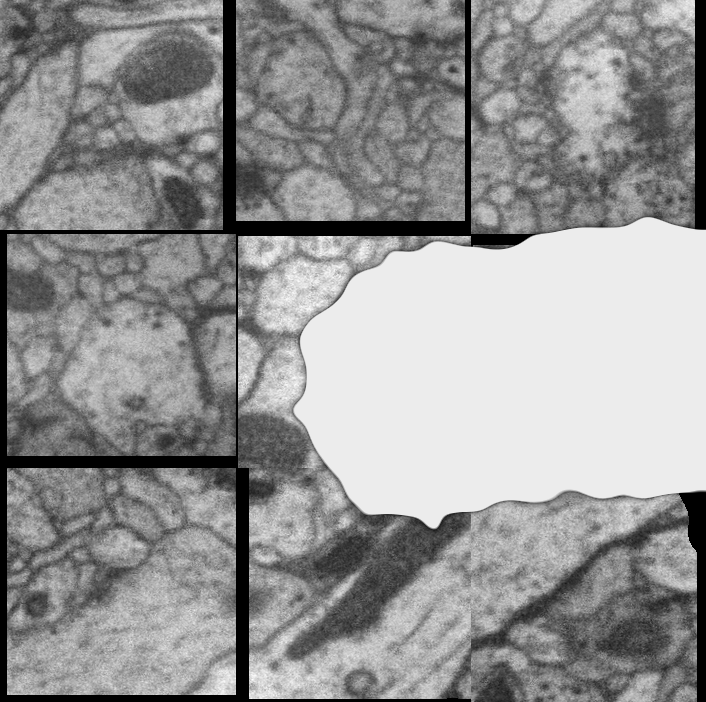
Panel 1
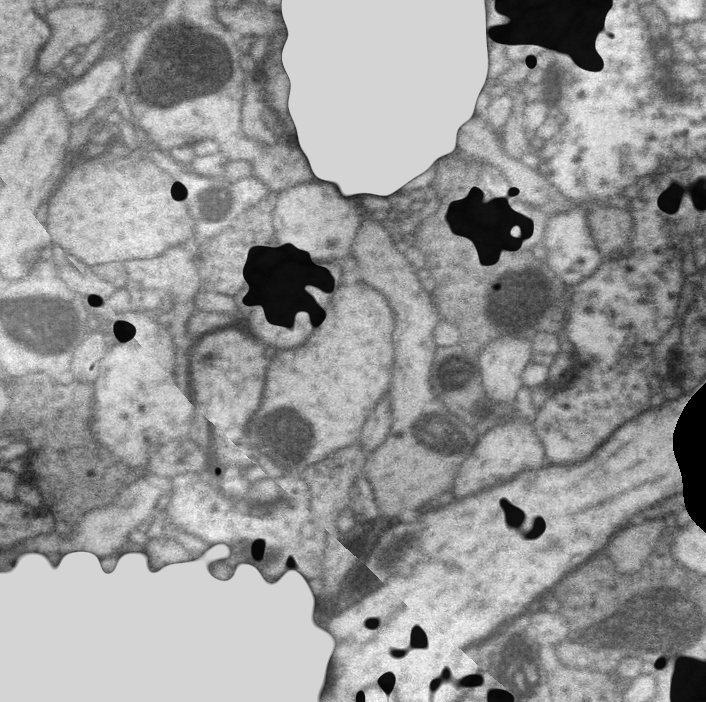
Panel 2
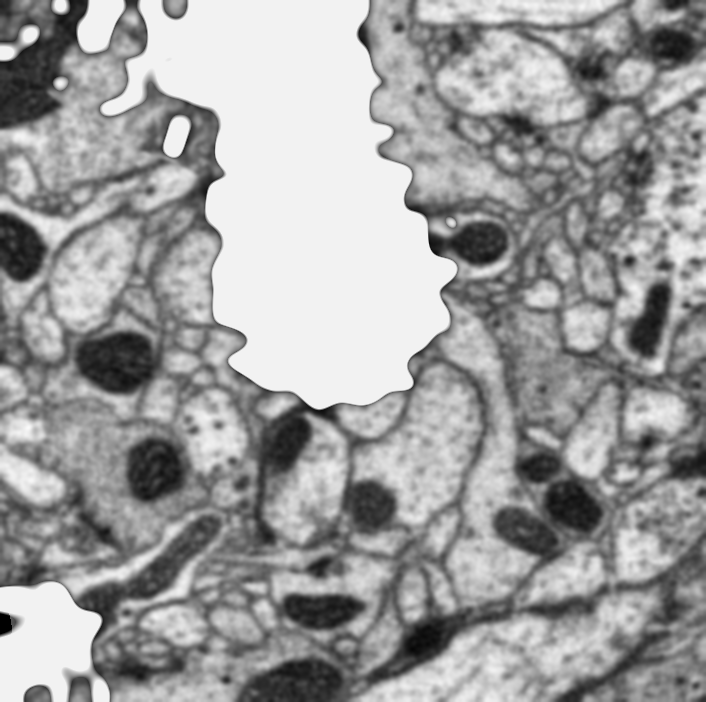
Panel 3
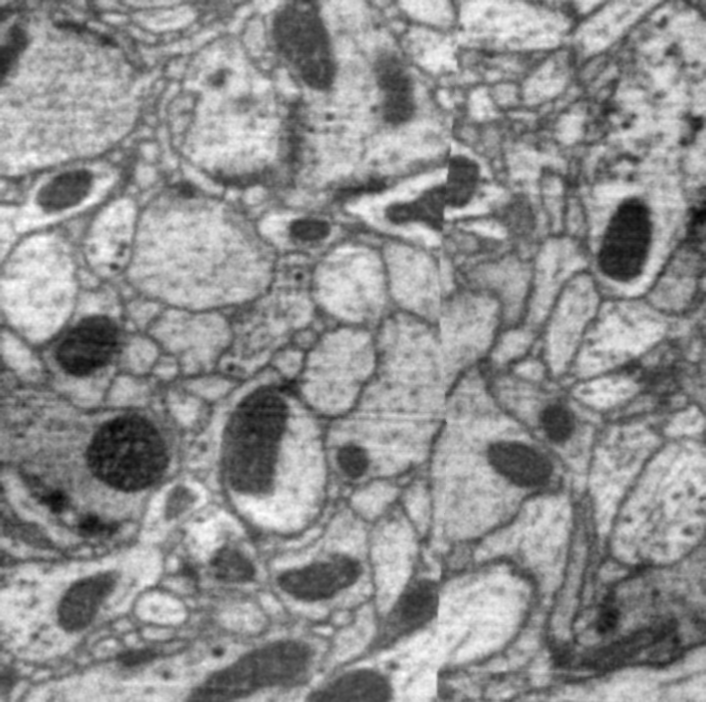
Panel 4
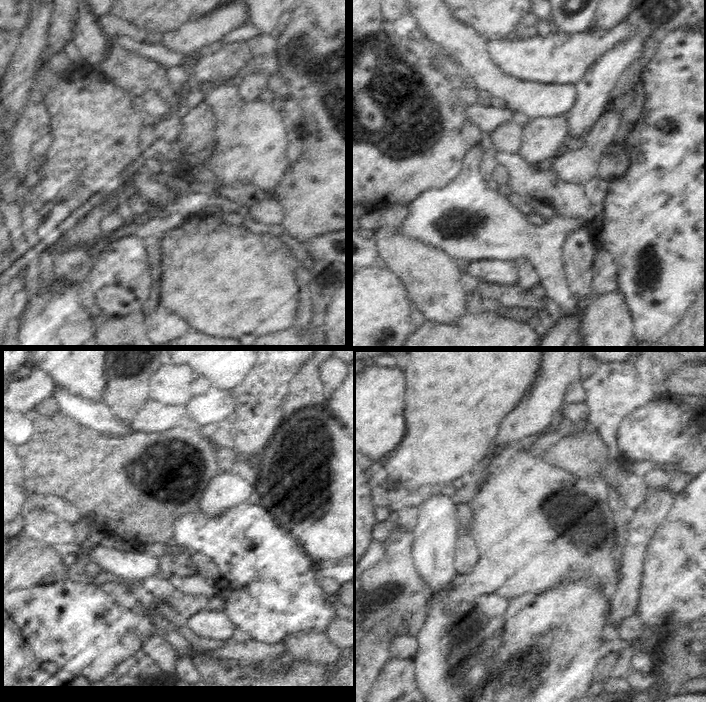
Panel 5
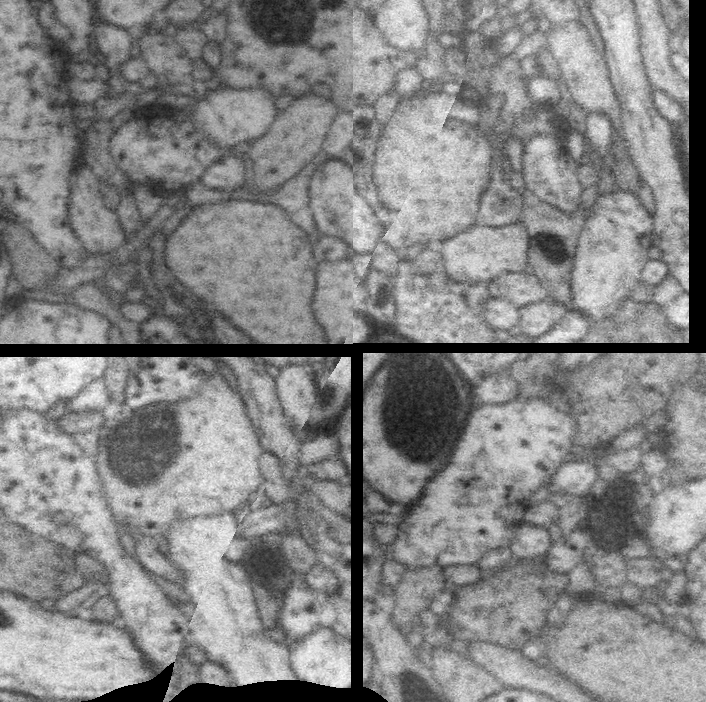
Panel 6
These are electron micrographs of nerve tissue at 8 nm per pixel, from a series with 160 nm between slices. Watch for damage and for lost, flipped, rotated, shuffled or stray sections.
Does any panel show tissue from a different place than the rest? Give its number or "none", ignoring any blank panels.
none

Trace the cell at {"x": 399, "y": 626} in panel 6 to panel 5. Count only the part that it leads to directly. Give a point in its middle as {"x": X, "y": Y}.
{"x": 315, "y": 647}

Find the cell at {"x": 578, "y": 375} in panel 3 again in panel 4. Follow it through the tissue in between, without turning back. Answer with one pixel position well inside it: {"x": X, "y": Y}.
{"x": 511, "y": 277}

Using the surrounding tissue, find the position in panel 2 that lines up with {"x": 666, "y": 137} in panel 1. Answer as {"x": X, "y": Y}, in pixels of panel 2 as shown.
{"x": 675, "y": 129}

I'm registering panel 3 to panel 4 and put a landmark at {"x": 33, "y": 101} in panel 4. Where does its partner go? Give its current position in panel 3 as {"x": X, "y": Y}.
{"x": 77, "y": 96}

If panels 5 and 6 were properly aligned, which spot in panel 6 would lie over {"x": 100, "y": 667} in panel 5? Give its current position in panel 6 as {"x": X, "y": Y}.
{"x": 650, "y": 569}

